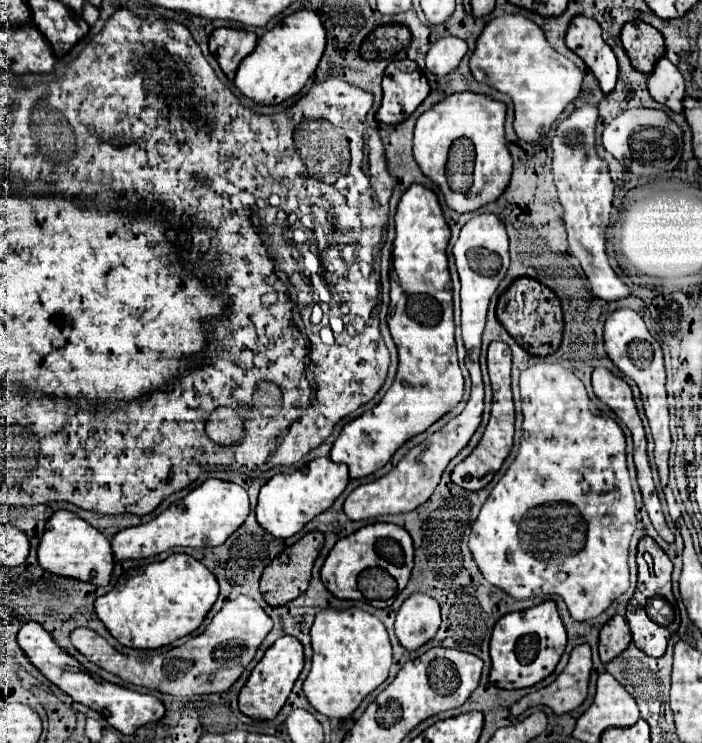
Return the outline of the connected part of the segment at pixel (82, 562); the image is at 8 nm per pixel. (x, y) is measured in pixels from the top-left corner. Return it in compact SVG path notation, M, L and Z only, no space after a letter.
M56 511L48 519L44 535L40 537L36 555L38 555L40 567L48 573L78 579L78 581L92 583L92 585L110 583L110 575L112 575L112 567L114 567L110 541L98 529L88 525L84 519L80 519L72 511Z

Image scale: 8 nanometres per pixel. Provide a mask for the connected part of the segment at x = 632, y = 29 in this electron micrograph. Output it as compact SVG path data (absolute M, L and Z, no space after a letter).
M642 21L626 23L620 31L620 41L632 67L640 73L652 73L656 61L666 53L662 33Z

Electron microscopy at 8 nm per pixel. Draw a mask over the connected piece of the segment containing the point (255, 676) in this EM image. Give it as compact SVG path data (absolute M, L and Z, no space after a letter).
M280 637L266 653L264 657L260 659L260 663L254 667L254 671L250 673L246 685L242 687L240 691L240 711L252 719L258 719L258 721L270 721L274 719L280 709L284 707L300 671L304 667L304 651L302 651L302 645L296 637Z

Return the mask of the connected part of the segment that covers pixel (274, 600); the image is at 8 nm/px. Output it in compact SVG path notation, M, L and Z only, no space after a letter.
M312 531L312 533L306 533L296 545L284 549L280 553L278 559L274 559L262 573L262 579L260 579L260 591L262 591L262 597L268 605L272 607L280 607L280 605L286 605L288 601L296 599L298 595L302 595L306 589L308 589L308 583L310 583L310 571L312 571L312 565L320 553L324 545L324 535L320 531Z

